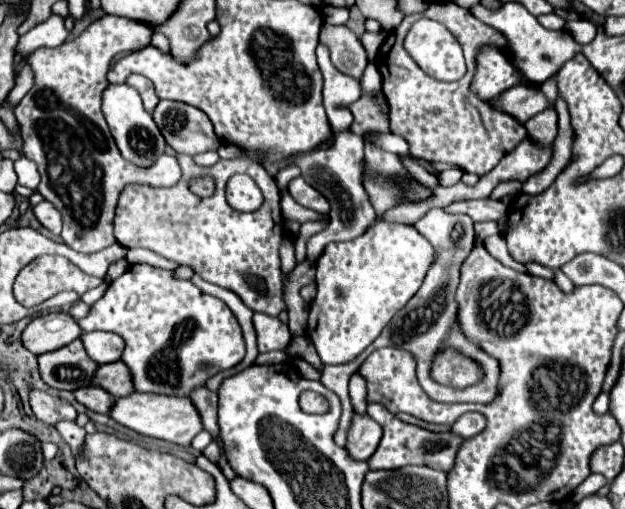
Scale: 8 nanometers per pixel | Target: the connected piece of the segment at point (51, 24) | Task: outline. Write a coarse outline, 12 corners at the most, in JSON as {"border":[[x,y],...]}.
{"border":[[50,16],[20,36],[16,52],[28,56],[40,46],[68,38],[64,18]]}

